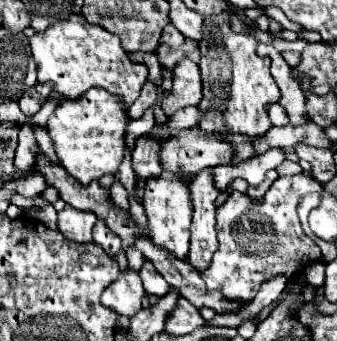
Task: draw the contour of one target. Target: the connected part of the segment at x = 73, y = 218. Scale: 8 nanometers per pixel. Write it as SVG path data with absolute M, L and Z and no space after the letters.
M64 206L62 212L58 212L58 232L74 242L92 242L92 228L96 224L96 214L90 214L88 210L78 210L72 206Z

